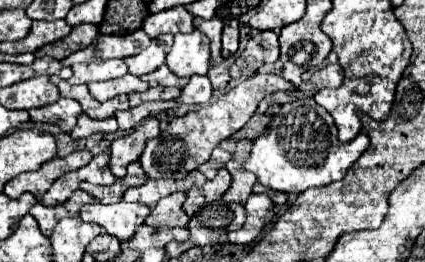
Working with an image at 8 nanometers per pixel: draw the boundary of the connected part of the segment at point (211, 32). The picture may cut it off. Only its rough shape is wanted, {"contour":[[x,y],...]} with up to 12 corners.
{"contour":[[193,18],[211,40],[211,58],[221,56],[221,18]]}

